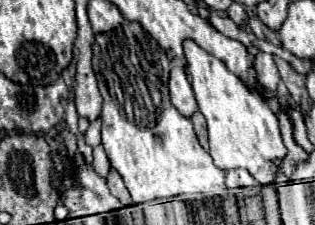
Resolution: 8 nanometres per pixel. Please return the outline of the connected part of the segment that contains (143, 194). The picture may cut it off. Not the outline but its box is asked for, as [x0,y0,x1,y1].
[92,21,228,203]

